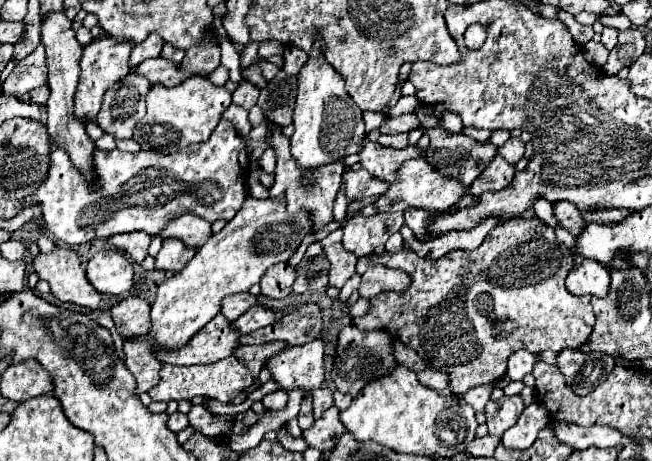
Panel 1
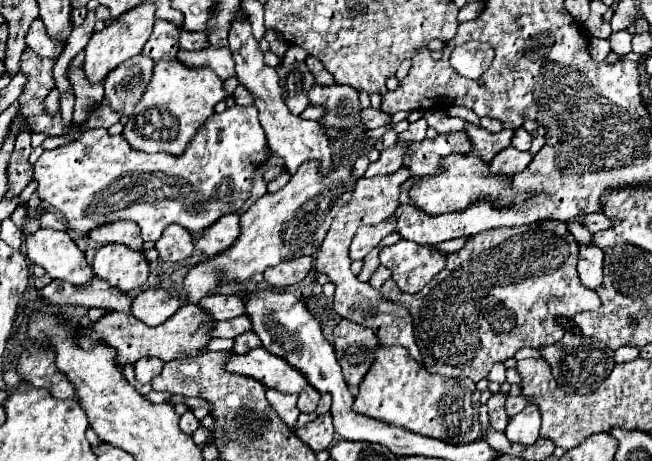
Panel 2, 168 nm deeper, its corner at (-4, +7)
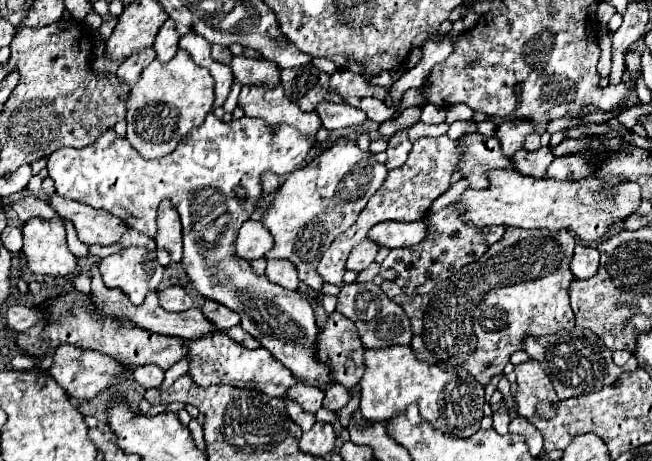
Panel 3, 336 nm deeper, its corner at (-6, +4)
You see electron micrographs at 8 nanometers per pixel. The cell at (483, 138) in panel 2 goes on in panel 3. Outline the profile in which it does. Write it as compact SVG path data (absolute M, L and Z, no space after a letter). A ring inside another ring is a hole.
M504 120L500 122L498 130L496 130L496 138L500 140L504 154L512 156L516 150L520 150L524 146L524 140L528 134L534 132L534 124L530 120Z

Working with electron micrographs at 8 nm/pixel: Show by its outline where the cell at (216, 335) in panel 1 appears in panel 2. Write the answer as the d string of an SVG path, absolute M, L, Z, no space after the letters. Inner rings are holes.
M182 305L168 321L156 327L148 327L136 317L120 311L110 311L96 323L92 323L88 329L82 329L80 333L80 345L90 347L92 341L104 339L104 343L112 345L118 351L118 365L126 363L136 363L140 357L158 357L162 361L172 361L172 359L184 359L184 357L196 357L206 351L210 339L212 339L212 327L214 327L214 317L200 309L198 305Z

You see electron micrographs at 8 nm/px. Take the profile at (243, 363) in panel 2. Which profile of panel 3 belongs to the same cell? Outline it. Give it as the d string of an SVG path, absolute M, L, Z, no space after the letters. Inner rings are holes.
M214 330L196 340L184 340L184 346L188 348L186 358L190 362L188 376L192 378L192 382L196 386L230 384L230 386L238 386L238 388L254 388L254 390L260 390L274 398L284 398L284 392L292 384L296 384L296 378L292 376L292 372L288 368L284 368L284 364L280 364L276 358L272 358L272 354L266 348L248 350L242 344L228 338L220 330L218 332Z

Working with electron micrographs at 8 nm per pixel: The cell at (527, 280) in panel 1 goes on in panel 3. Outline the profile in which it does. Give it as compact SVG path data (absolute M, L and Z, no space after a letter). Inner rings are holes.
M508 228L504 238L490 246L490 250L476 262L468 264L448 280L446 290L432 290L420 298L408 298L396 284L384 282L380 288L388 298L398 302L412 322L412 350L418 360L444 368L464 368L480 384L488 384L494 376L500 376L510 356L520 350L520 340L532 332L534 336L546 336L552 332L574 328L574 312L568 302L568 286L574 276L570 272L570 260L574 252L574 238L570 232L544 232Z

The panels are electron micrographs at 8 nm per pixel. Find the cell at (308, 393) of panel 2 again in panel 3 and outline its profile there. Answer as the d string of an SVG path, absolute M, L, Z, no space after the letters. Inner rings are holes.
M294 384L292 388L288 388L286 400L292 400L296 404L300 404L306 412L318 412L322 408L322 398L324 392L316 386L308 386L308 384Z

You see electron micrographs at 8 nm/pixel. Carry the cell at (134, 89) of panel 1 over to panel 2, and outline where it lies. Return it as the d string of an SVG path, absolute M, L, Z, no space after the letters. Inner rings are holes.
M146 55L132 57L130 61L122 63L110 77L104 81L106 99L112 107L112 111L122 113L122 117L128 117L134 107L140 103L144 89L148 87L154 73L154 61Z

